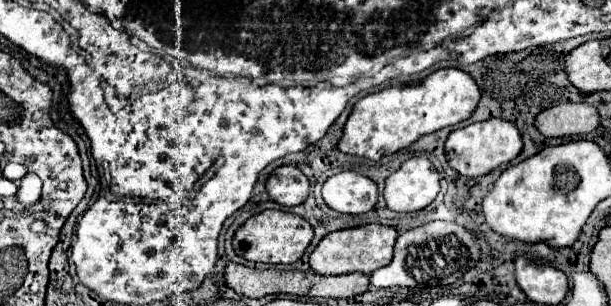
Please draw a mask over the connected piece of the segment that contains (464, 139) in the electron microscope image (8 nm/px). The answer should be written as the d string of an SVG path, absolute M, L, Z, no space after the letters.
M487 119L483 123L471 123L467 127L459 127L449 133L445 141L445 155L447 163L465 177L479 177L487 175L499 165L513 161L523 149L523 139L519 129L505 119Z

